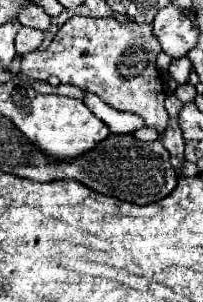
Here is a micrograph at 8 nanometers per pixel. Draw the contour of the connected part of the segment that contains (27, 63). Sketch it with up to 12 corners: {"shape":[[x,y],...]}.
{"shape":[[74,16],[22,56],[116,110],[168,126],[152,24]]}

